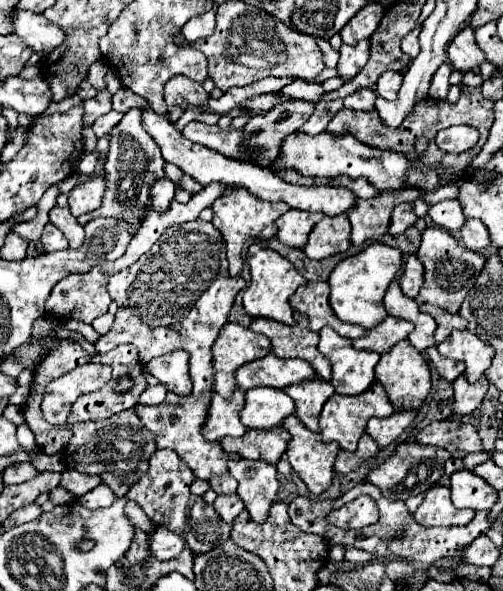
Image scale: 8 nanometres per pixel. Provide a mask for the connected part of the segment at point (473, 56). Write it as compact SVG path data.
M466 26L448 46L448 58L452 66L460 72L468 72L474 66L480 66L484 60L484 52L478 48L474 40L474 30Z

